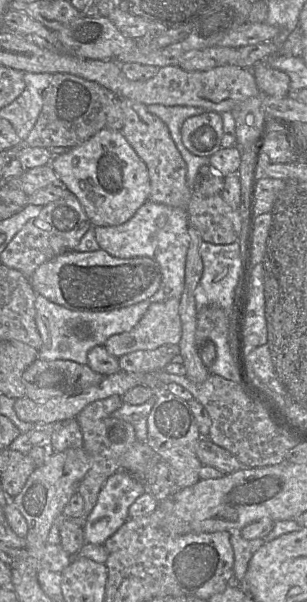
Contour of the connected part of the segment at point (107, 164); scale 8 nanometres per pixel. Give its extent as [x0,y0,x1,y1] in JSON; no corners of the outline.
[50,130,149,227]

